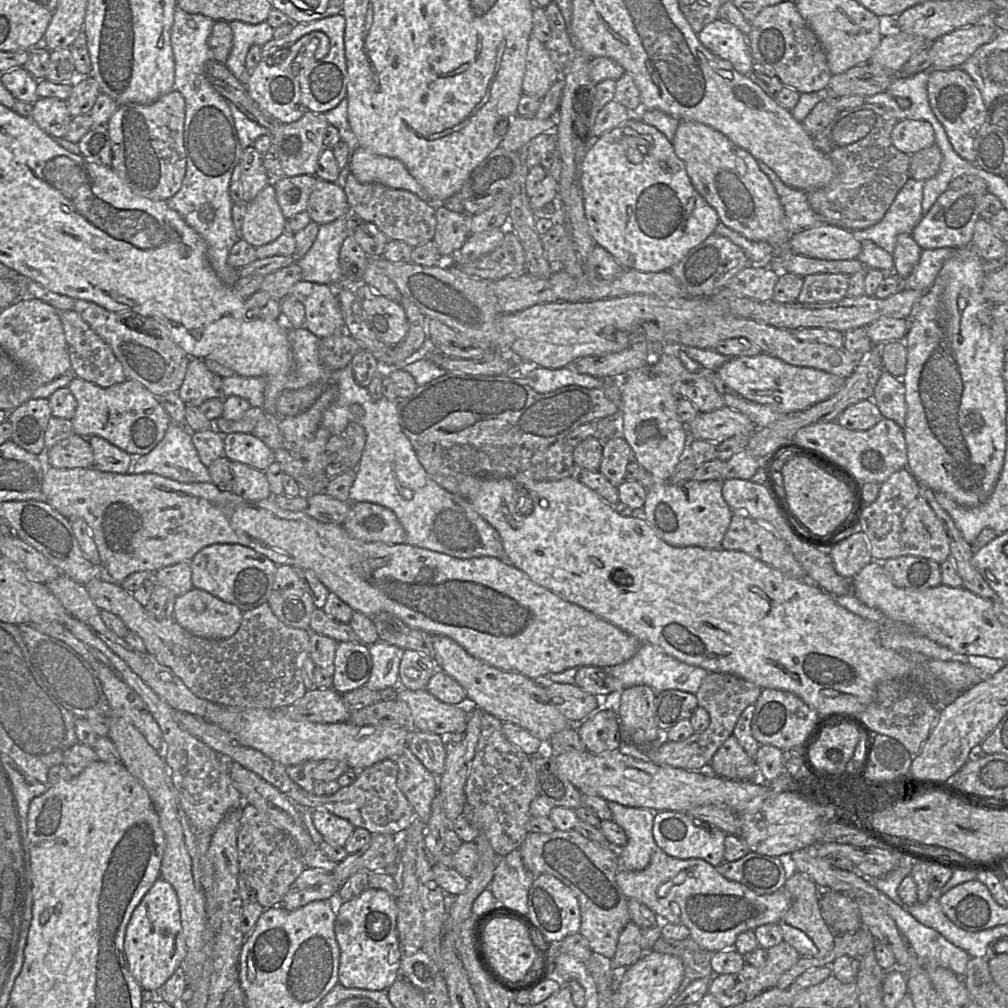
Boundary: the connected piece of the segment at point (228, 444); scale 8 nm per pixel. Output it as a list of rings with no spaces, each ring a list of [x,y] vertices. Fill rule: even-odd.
[[[252,433],[223,435],[224,453],[230,462],[240,462],[265,471],[275,460],[275,453]]]

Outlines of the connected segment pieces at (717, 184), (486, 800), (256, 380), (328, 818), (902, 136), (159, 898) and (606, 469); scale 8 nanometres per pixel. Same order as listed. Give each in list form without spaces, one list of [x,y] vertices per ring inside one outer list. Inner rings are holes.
[[[680,121],[671,143],[673,145],[676,156],[685,163],[686,172],[692,186],[699,193],[699,195],[716,211],[719,217],[719,221],[723,225],[736,231],[749,240],[756,242],[767,242],[773,247],[775,256],[783,254],[793,254],[791,251],[789,251],[789,240],[791,236],[789,236],[789,229],[787,230],[787,222],[784,218],[784,210],[779,196],[777,195],[775,188],[770,182],[769,178],[759,169],[757,160],[749,152],[735,145],[731,140],[729,140],[719,131],[705,124],[692,121]]]
[[[482,713],[481,732],[464,787],[463,816],[486,835],[499,856],[506,856],[525,840],[530,804],[538,794],[531,757],[506,738],[502,723],[492,714]]]
[[[234,375],[222,378],[222,388],[225,397],[238,396],[247,400],[250,407],[263,407],[265,378]]]
[[[316,809],[312,821],[323,840],[332,846],[344,847],[355,827],[346,819],[336,816],[326,809]]]
[[[899,120],[890,137],[893,146],[908,155],[935,144],[934,130],[925,120]]]
[[[158,878],[133,911],[125,932],[124,950],[129,970],[142,990],[158,992],[181,967],[187,949],[177,894],[170,883]]]
[[[615,436],[603,443],[599,471],[618,487],[625,481],[626,467],[632,461],[632,450],[623,436]]]

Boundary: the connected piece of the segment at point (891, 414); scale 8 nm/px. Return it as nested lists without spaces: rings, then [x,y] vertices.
[[[883,369],[871,400],[876,404],[883,418],[893,420],[904,429],[907,406],[905,386],[901,378],[896,378]]]

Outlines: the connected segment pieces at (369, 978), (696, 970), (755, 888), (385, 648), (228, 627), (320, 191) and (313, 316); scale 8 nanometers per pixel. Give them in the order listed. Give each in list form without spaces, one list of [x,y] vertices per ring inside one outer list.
[[[367,888],[358,897],[337,902],[335,935],[340,949],[338,983],[345,988],[386,991],[399,977],[400,951],[396,899],[386,891]]]
[[[660,937],[653,945],[652,950],[674,955],[682,961],[684,975],[677,993],[683,992],[696,979],[714,976],[711,958],[715,952],[700,947],[691,937],[682,940]]]
[[[750,851],[733,862],[716,867],[726,879],[738,882],[759,895],[772,894],[786,882],[785,858],[762,855]]]
[[[384,641],[368,647],[371,659],[371,674],[365,686],[372,691],[399,685],[399,666],[404,649]]]
[[[198,588],[175,600],[172,618],[192,635],[212,640],[227,639],[239,629],[243,611]]]
[[[317,178],[306,211],[310,219],[320,226],[348,215],[350,207],[340,184]]]
[[[301,280],[290,289],[289,294],[305,307],[304,328],[319,339],[344,332],[338,287]]]

